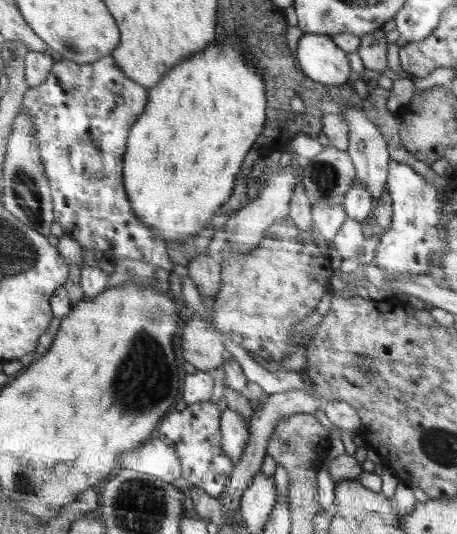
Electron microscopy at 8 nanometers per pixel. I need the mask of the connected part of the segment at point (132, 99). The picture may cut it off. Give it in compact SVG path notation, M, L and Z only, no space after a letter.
M110 55L94 63L77 64L69 60L54 63L44 83L30 88L23 97L22 107L29 110L35 122L40 156L45 163L45 175L51 181L55 221L63 233L94 251L102 251L109 260L117 264L119 259L137 259L149 265L157 265L167 271L173 270L168 255L167 243L159 239L153 229L133 211L128 191L123 183L124 155L128 135L133 125L144 113L147 91L125 75L125 71Z

